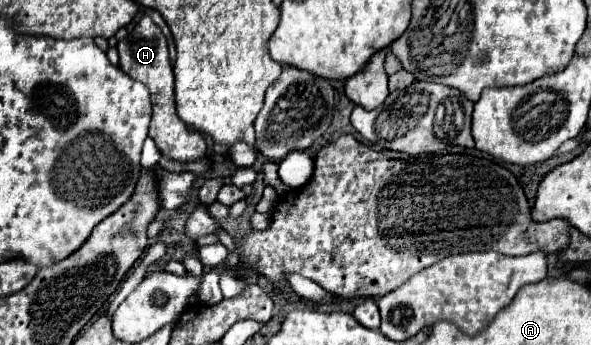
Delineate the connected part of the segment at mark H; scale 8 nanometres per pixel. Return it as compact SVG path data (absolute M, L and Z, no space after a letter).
M142 16L140 24L128 34L124 40L118 42L120 54L120 68L134 80L142 82L152 98L152 124L150 124L150 138L154 138L158 150L172 160L178 162L194 162L206 154L206 138L198 130L188 130L188 126L178 118L176 104L174 104L174 72L168 56L168 42L162 30L152 22L150 16Z

